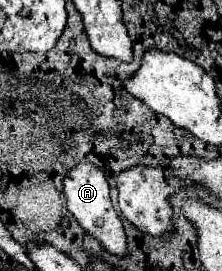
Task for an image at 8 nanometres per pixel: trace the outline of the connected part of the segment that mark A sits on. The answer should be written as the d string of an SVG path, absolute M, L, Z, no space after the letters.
M89 161L79 163L77 167L73 167L71 171L65 173L63 177L63 193L67 199L67 209L75 215L75 219L79 221L79 225L91 233L95 239L101 241L101 245L115 255L125 255L127 249L127 241L125 241L125 231L121 225L119 215L115 213L113 205L111 205L111 197L109 197L109 183L105 179L103 169L95 167Z

